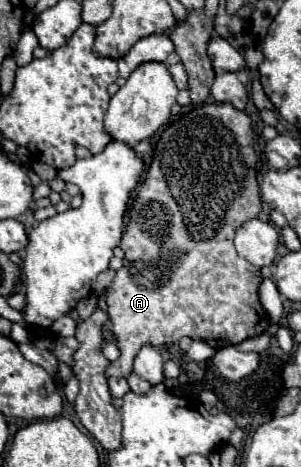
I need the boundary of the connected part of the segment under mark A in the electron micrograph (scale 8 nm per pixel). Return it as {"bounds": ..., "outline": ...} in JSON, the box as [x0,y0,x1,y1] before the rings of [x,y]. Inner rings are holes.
{"bounds":[105,104,269,376],"outline":[[[203,104],[199,108],[193,108],[185,114],[181,114],[175,122],[171,122],[159,142],[155,144],[155,154],[153,154],[153,160],[151,160],[151,166],[137,190],[137,196],[133,200],[133,206],[129,206],[129,224],[123,232],[123,238],[121,238],[121,248],[125,250],[125,258],[123,258],[123,266],[117,270],[111,286],[107,288],[105,292],[105,302],[107,302],[107,314],[109,314],[109,320],[111,320],[111,332],[115,336],[115,342],[119,346],[119,352],[121,356],[111,362],[105,370],[107,376],[129,376],[131,374],[131,364],[137,356],[137,350],[145,344],[151,344],[151,346],[163,346],[163,344],[177,344],[183,336],[189,336],[189,338],[197,338],[197,340],[203,340],[203,342],[209,342],[209,346],[213,346],[215,350],[223,348],[223,346],[229,346],[229,344],[239,344],[251,336],[257,336],[257,334],[263,334],[267,332],[269,328],[269,316],[267,312],[263,310],[261,302],[259,302],[259,296],[257,296],[257,288],[261,284],[261,272],[249,264],[245,258],[239,258],[237,252],[235,252],[235,246],[233,246],[233,236],[235,236],[235,230],[245,222],[245,220],[251,220],[251,218],[257,218],[257,214],[261,212],[261,194],[259,194],[259,184],[257,184],[257,156],[255,156],[255,150],[253,150],[253,130],[251,130],[251,120],[245,112],[239,112],[235,110],[233,106],[229,104]]]}

